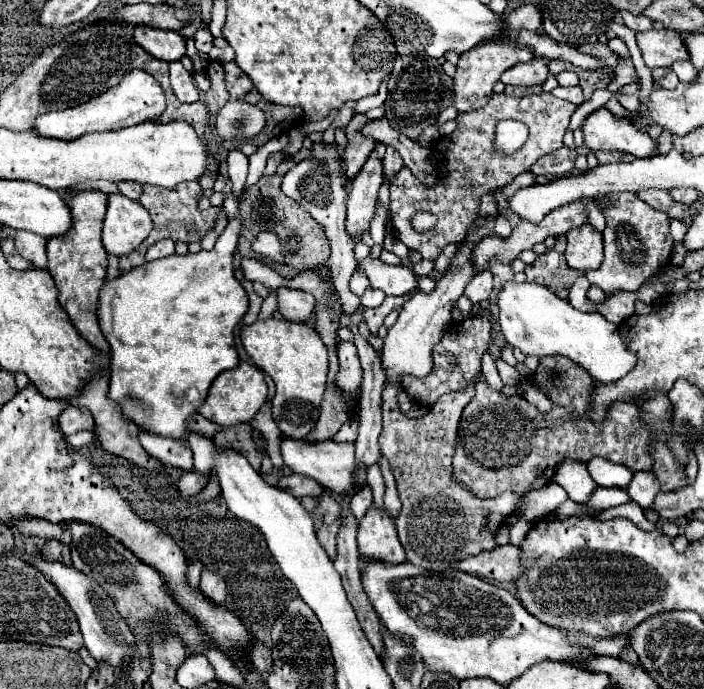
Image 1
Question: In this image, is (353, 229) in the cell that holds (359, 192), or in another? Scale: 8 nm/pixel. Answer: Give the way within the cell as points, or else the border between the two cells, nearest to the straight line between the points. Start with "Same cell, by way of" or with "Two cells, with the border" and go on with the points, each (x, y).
Same cell, by way of (357, 211)

